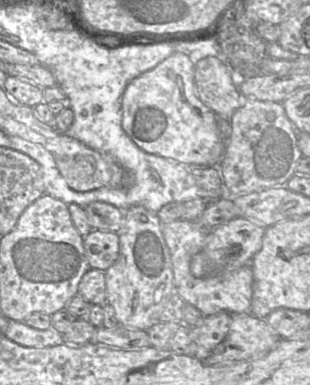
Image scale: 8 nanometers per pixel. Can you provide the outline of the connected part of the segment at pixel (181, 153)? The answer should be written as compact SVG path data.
M174 52L153 69L132 80L122 99L122 128L143 151L189 167L218 166L225 152L225 140L218 126L218 117L198 97L194 83L195 63L183 52Z

